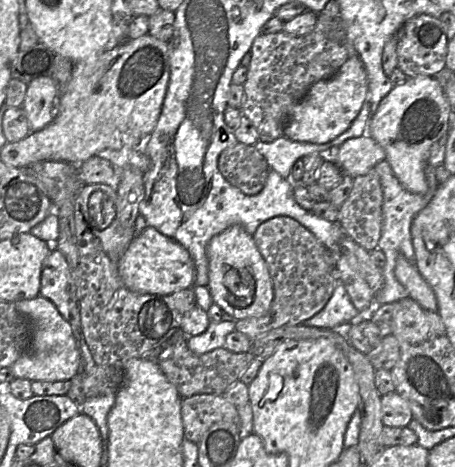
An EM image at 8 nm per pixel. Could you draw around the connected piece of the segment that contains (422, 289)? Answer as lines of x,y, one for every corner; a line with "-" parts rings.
399,256
396,260
394,274
398,282
408,292
409,298
417,302
423,309
437,312
435,294
415,267
414,262

